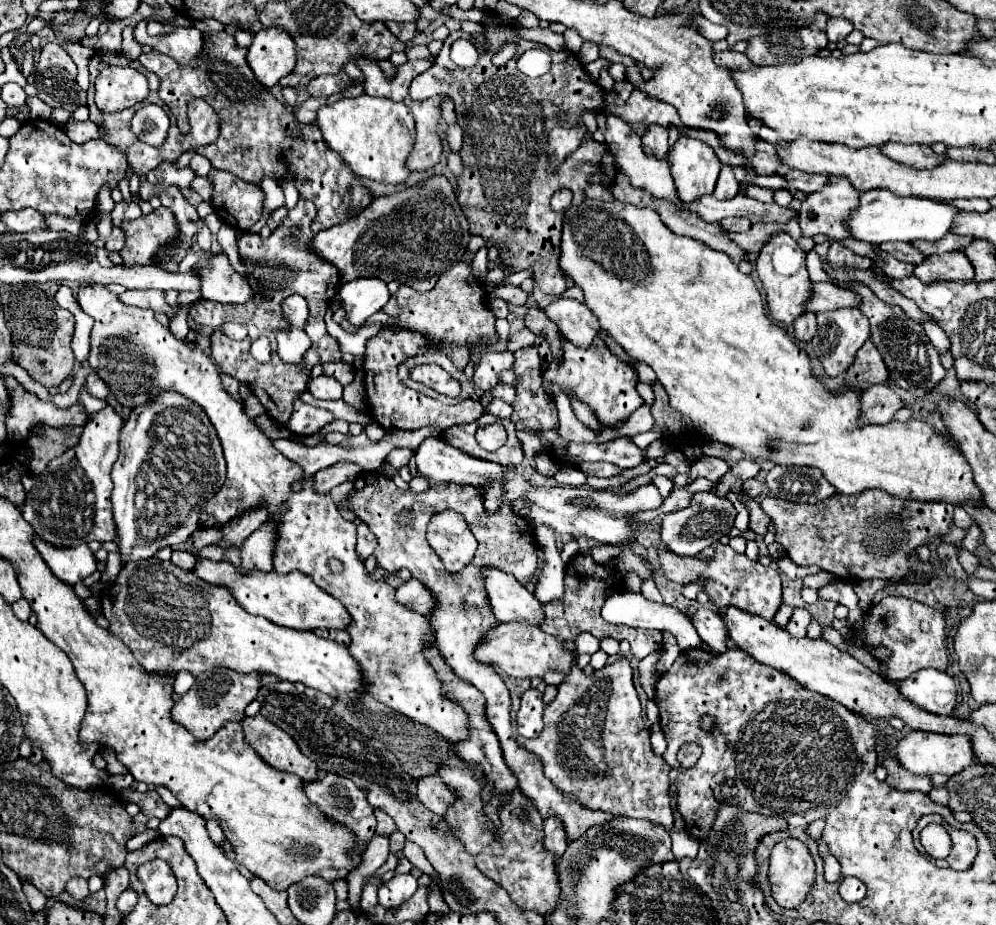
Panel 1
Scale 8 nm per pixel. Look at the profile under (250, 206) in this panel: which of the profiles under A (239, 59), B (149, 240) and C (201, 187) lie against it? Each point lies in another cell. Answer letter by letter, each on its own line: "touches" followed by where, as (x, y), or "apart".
A: touches (235, 175)
B: apart
C: touches (211, 187)

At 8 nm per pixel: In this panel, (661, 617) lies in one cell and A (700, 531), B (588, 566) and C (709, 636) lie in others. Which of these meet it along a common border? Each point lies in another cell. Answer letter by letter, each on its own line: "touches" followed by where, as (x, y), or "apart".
A: apart
B: touches (623, 624)
C: touches (696, 630)

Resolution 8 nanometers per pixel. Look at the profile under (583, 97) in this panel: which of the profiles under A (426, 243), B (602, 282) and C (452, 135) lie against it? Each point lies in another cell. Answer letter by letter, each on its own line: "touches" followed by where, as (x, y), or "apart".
A: touches (463, 214)
B: touches (559, 251)
C: touches (462, 135)

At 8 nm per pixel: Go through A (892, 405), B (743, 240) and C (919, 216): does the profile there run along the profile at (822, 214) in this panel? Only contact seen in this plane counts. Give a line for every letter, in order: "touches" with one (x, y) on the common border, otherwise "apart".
A: apart
B: touches (800, 227)
C: touches (848, 214)

